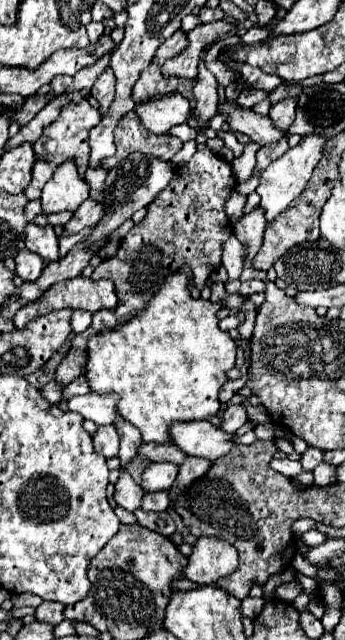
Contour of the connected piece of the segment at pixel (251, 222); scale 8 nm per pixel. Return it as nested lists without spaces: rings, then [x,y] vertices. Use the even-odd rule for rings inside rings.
[[[255,207],[251,213],[245,213],[243,219],[239,219],[235,225],[233,225],[233,233],[235,237],[247,245],[249,249],[249,261],[253,259],[253,255],[259,251],[261,243],[263,243],[263,231],[265,231],[265,225],[267,225],[267,219],[263,215],[263,207]]]

